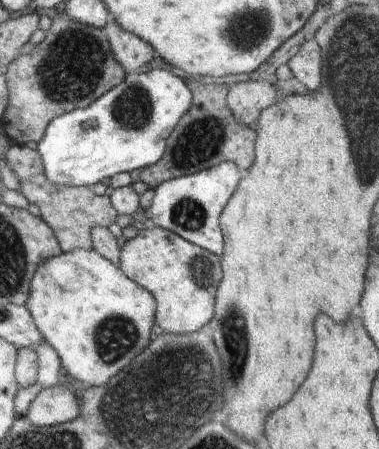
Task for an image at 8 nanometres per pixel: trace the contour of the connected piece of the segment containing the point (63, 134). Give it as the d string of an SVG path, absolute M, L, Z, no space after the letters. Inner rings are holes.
M164 69L127 74L125 80L95 99L89 106L76 108L50 121L37 150L51 183L70 187L92 187L106 177L149 168L165 154L167 139L180 118L192 105L192 94L185 80Z

